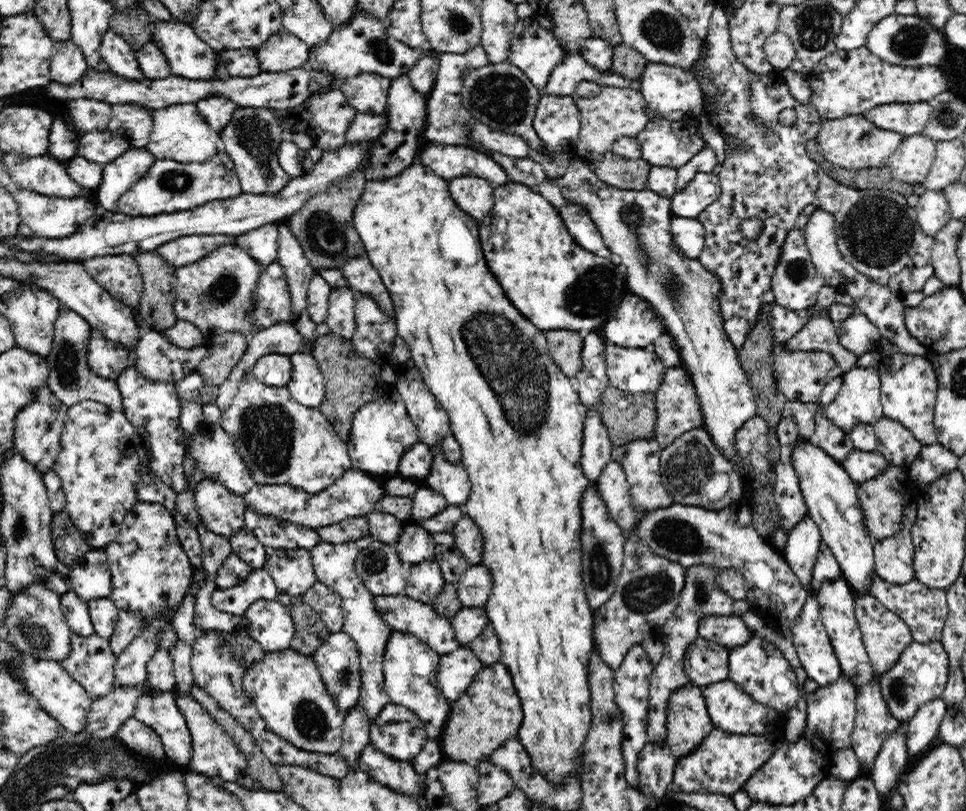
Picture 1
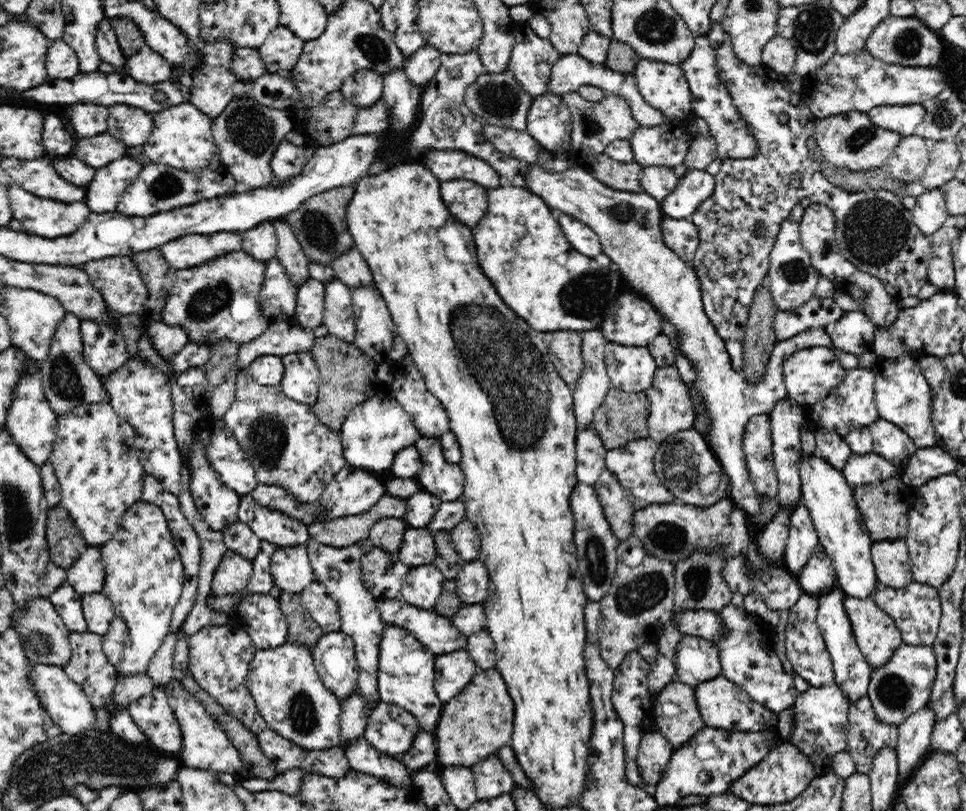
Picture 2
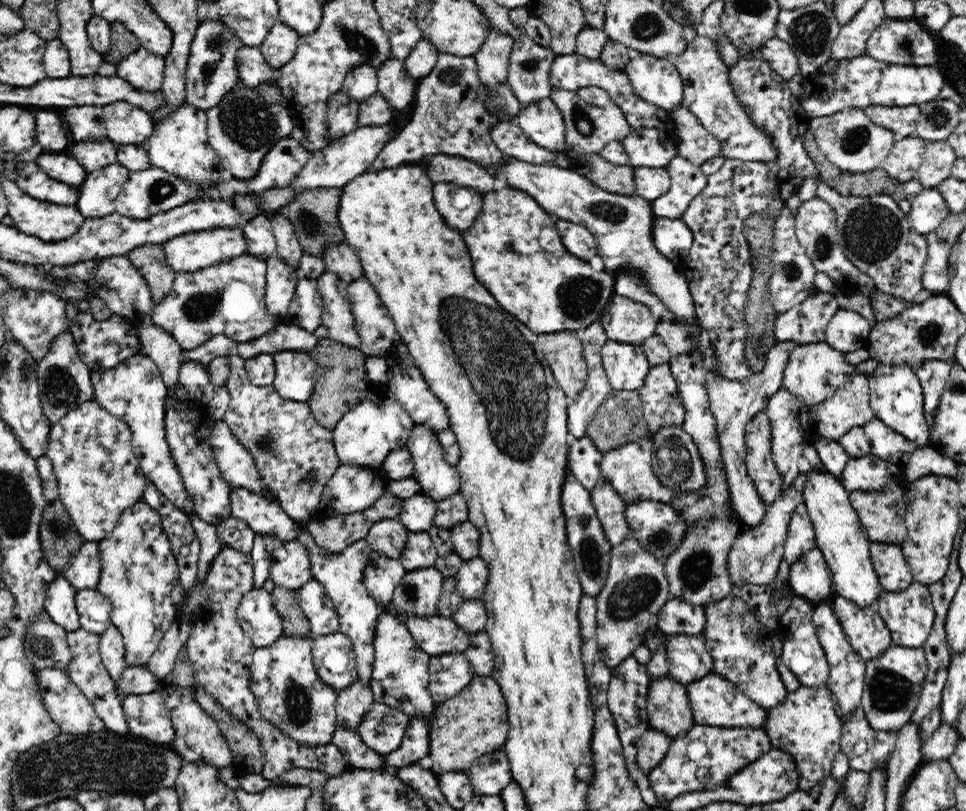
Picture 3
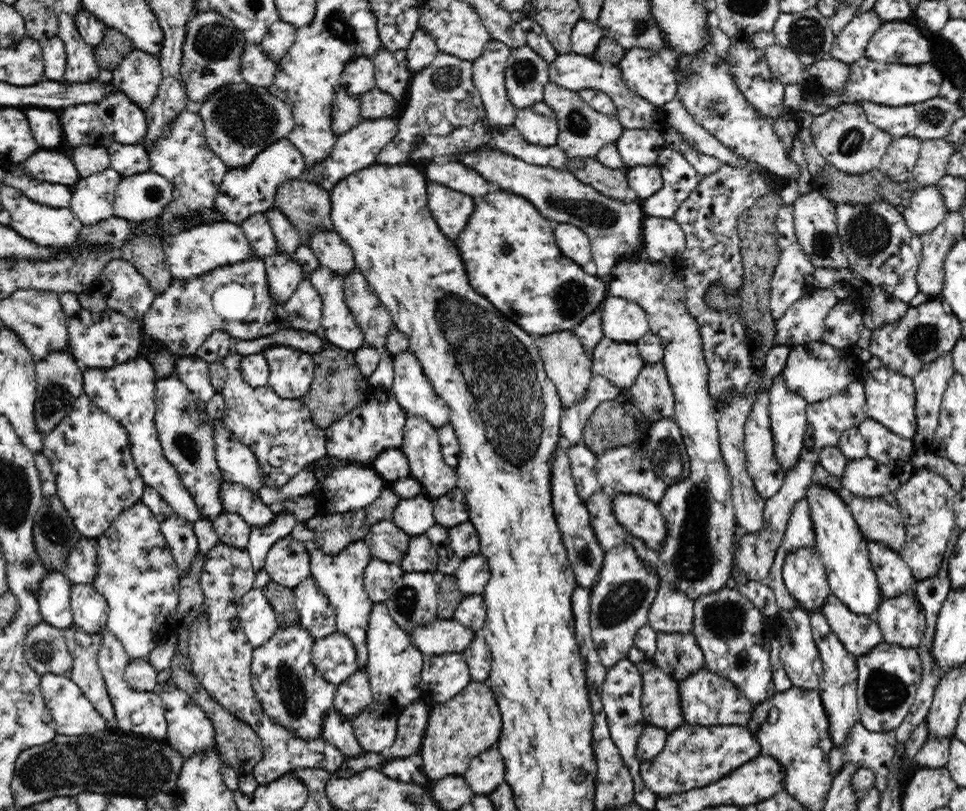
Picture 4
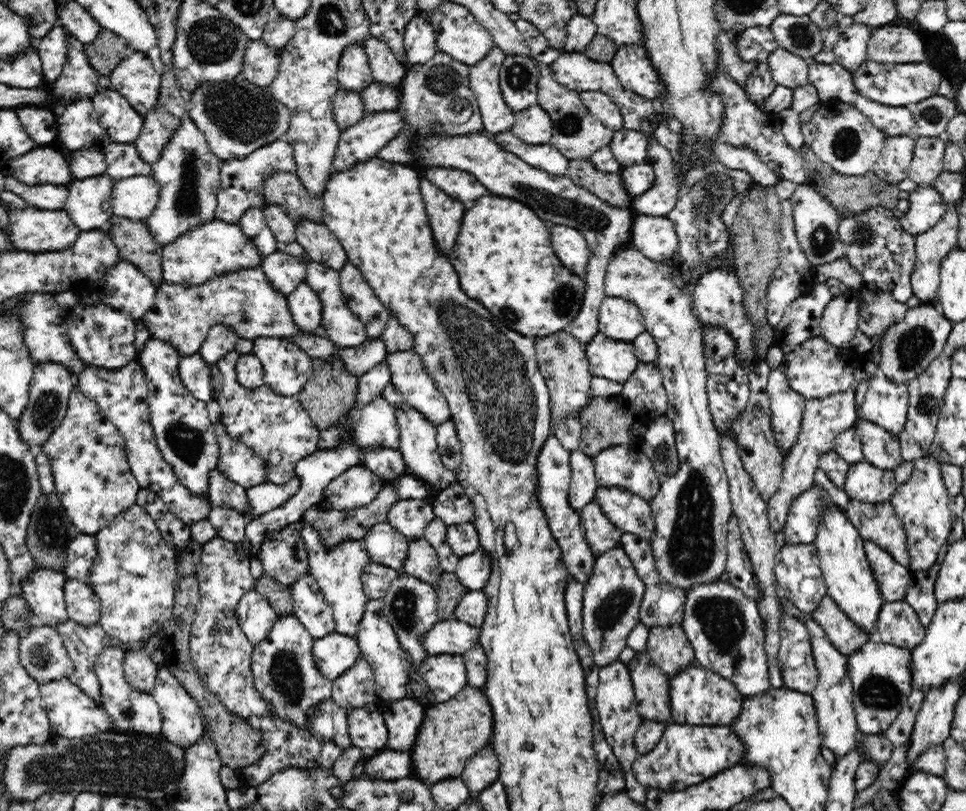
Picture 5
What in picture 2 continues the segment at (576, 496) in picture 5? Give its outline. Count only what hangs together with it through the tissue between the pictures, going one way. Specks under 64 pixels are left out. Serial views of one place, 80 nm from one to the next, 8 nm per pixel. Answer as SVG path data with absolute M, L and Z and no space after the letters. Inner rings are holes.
M592 426L582 429L576 434L576 479L578 483L588 486L596 484L605 470L605 456L608 450L602 445L602 439L596 435Z

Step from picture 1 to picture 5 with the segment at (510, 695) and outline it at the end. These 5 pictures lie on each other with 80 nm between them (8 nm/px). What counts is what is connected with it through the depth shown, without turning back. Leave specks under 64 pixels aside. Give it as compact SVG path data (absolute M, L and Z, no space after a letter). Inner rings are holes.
M466 686L447 702L428 704L425 716L420 722L418 737L408 751L412 776L428 785L460 777L466 760L482 748L490 746L493 738L492 716L483 690L470 686Z

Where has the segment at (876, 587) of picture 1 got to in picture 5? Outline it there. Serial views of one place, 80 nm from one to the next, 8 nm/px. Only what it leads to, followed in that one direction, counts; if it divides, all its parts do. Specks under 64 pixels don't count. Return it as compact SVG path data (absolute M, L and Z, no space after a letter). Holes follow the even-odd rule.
M904 600L884 603L877 618L876 638L880 642L910 651L916 644L922 642L924 632L926 632L926 627L922 626L917 618L918 615L916 615L914 609Z

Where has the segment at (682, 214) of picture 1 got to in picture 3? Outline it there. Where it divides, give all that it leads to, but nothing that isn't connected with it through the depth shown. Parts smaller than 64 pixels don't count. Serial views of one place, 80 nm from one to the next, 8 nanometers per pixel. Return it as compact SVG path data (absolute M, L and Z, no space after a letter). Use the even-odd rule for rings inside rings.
M680 154L672 156L664 166L670 175L670 189L651 202L656 218L680 219L690 202L706 187L707 176L700 167Z

